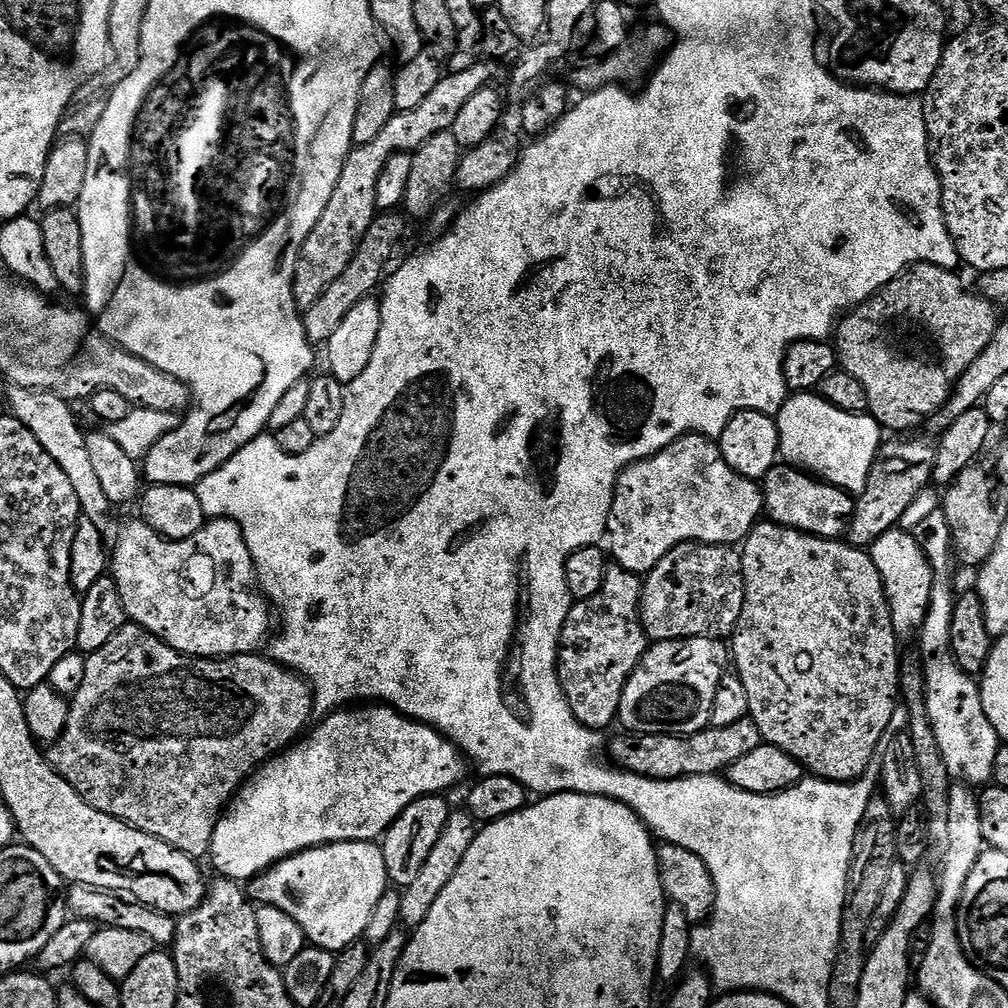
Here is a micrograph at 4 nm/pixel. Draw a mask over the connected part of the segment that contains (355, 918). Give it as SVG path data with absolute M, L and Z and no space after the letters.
M348 840L345 844L324 844L321 848L307 848L305 852L296 852L252 879L246 891L257 905L271 906L282 910L282 914L290 914L290 918L294 918L294 922L298 922L298 926L304 931L304 939L311 947L324 948L335 954L363 937L374 906L389 888L383 847L366 840Z

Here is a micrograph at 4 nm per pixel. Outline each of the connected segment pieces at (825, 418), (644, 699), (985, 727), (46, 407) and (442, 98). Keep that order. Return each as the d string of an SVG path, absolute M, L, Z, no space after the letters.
M815 391L811 392L798 392L789 395L785 399L784 405L780 407L779 412L774 416L776 422L776 429L780 435L780 456L783 457L789 465L795 466L817 478L822 478L825 484L833 484L838 486L844 492L850 492L853 494L859 494L863 492L865 486L868 484L868 476L872 472L872 463L876 461L876 453L880 450L882 443L882 429L880 423L878 423L870 414L861 414L858 412L847 412L846 410L838 410L838 406L830 406L830 402L826 402Z
M695 636L689 640L662 640L653 643L640 664L630 674L620 699L619 723L625 724L627 731L641 736L689 736L710 725L710 710L714 706L714 693L718 682L722 682L730 664L730 652L719 640Z
M942 508L923 519L912 532L920 548L931 562L931 598L926 618L920 627L918 655L924 670L924 693L927 698L927 714L934 728L942 758L946 761L947 772L955 781L970 786L987 785L992 780L994 759L1002 742L982 710L979 683L957 664L950 642L956 589L954 590L954 558L951 547L951 532Z
M9 387L8 404L11 415L42 442L42 450L62 466L62 474L66 474L66 479L70 481L70 486L74 486L74 494L78 494L80 511L83 519L94 522L102 530L113 527L111 512L114 506L106 498L102 486L90 463L90 454L86 451L85 429L80 429L80 424L76 421L76 416L72 413L73 405L67 400L63 400L58 394L47 392L41 388L18 388Z
M485 62L470 66L470 70L441 75L438 86L430 90L430 95L419 106L414 106L414 110L397 112L371 142L357 144L348 153L342 174L338 174L338 186L334 186L334 194L330 194L330 202L326 202L322 218L318 218L314 230L310 230L304 239L296 264L292 267L292 297L297 309L314 306L314 302L326 294L334 278L338 278L338 274L350 266L350 258L354 258L366 230L370 230L370 222L378 215L374 186L378 186L378 174L382 174L382 166L386 166L386 162L390 162L396 152L414 153L423 144L430 142L436 132L449 131L464 103L473 94L478 94L478 90L493 83L492 75L496 68L495 63Z

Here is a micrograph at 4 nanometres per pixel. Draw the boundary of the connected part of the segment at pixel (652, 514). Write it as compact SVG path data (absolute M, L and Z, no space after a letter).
M689 434L681 436L672 444L667 444L655 456L639 460L624 469L614 490L606 540L607 543L612 543L610 556L619 567L637 574L647 574L665 554L677 548L679 544L695 542L739 545L748 539L763 512L764 493L761 485L757 481L739 476L731 468L726 458L722 458L720 445L715 439Z

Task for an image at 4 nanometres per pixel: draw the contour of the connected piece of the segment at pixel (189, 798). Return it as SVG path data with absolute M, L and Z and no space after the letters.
M125 623L124 628L118 630L118 634L114 634L114 638L106 642L106 646L102 646L102 650L91 653L85 659L86 678L82 678L82 686L75 696L71 697L68 721L61 736L47 749L49 764L63 780L74 786L74 790L86 803L97 808L102 814L110 814L126 822L131 828L162 838L162 842L174 846L190 857L207 857L212 851L212 835L216 829L216 821L220 819L229 801L235 797L240 785L248 779L253 769L272 759L281 750L287 749L309 727L308 719L314 716L312 685L299 672L277 664L267 655L260 655L245 654L223 658L185 656L183 652L170 647L166 641L141 628L139 624Z

